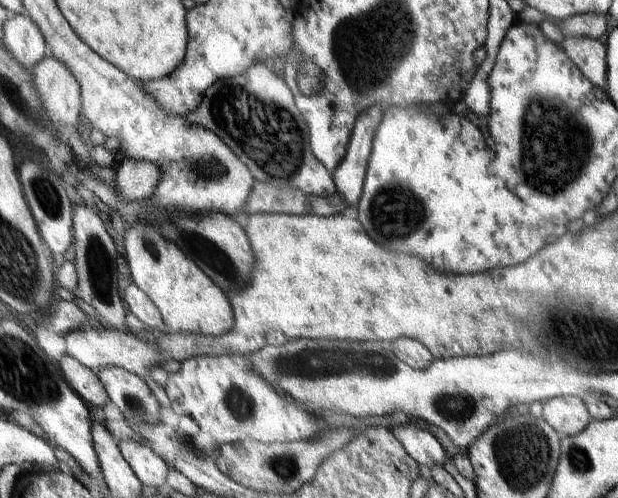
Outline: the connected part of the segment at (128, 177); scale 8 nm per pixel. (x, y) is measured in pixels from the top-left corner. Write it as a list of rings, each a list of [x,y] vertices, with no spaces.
[[[120,159],[116,165],[117,195],[125,203],[150,198],[161,183],[161,171],[151,161],[137,159]]]

